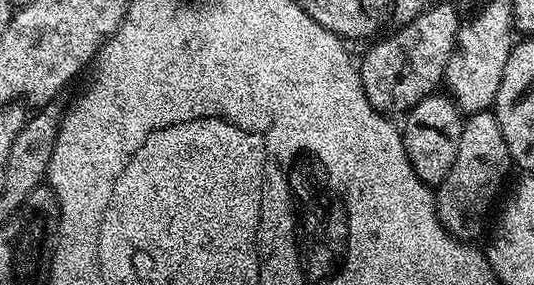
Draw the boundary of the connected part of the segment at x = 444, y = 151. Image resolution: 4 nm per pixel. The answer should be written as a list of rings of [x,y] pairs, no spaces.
[[[433,94],[422,98],[422,102],[415,104],[403,120],[402,135],[406,154],[418,178],[422,178],[429,186],[440,185],[446,178],[446,174],[450,174],[450,166],[454,166],[454,158],[458,154],[458,146],[462,138],[465,117],[459,106],[447,94]]]

